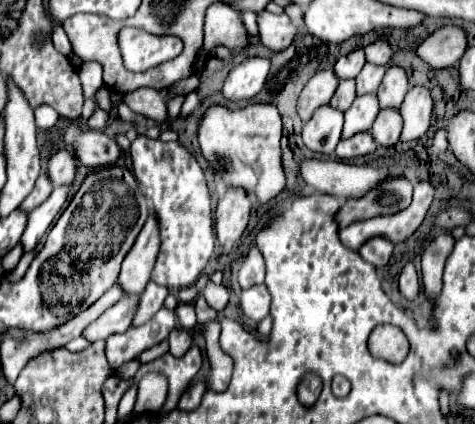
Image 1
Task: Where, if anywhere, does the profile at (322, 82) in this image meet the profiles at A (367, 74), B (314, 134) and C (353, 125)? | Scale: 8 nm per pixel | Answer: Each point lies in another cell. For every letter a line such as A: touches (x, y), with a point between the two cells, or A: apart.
A: apart
B: touches (315, 111)
C: apart

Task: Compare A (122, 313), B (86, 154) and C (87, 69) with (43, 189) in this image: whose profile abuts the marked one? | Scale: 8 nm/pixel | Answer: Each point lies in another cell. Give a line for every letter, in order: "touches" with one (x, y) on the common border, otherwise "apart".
A: apart
B: apart
C: apart

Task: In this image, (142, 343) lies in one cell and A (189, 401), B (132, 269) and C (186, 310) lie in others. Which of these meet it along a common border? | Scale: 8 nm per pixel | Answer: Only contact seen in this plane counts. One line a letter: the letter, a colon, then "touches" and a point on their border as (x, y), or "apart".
A: apart
B: apart
C: touches (175, 317)

